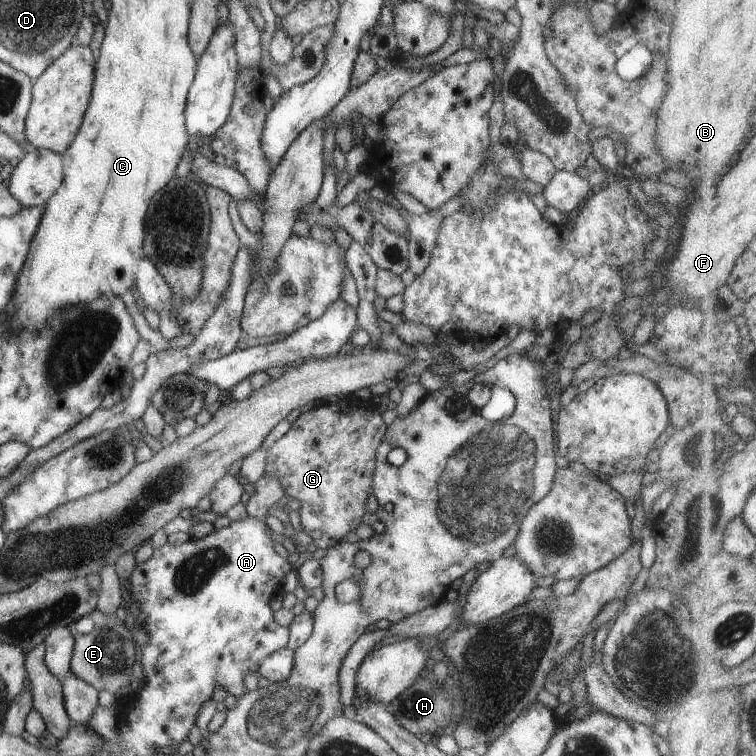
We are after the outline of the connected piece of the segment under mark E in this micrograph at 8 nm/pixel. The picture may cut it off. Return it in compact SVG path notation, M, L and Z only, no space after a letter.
M96 609L84 615L83 620L93 622L93 630L87 634L79 634L74 628L78 620L67 625L74 641L70 659L70 671L87 685L99 691L107 690L110 694L120 697L120 691L129 684L135 659L134 644L130 641L126 626L115 614L106 616Z

